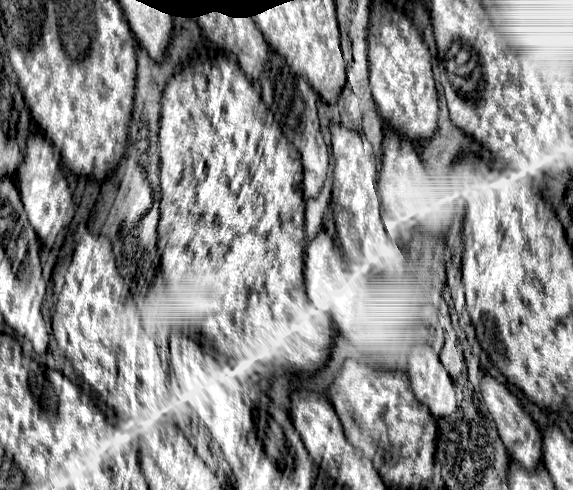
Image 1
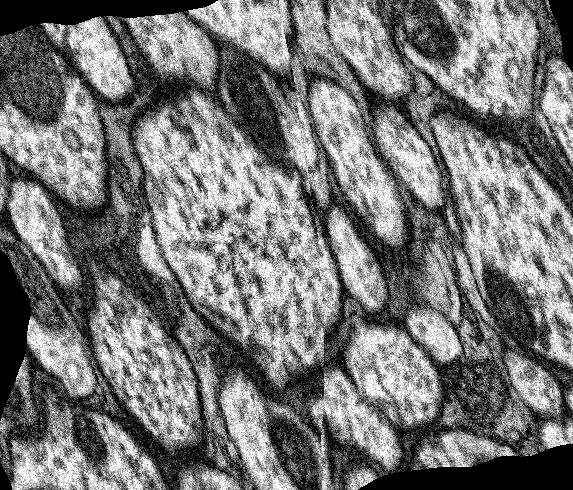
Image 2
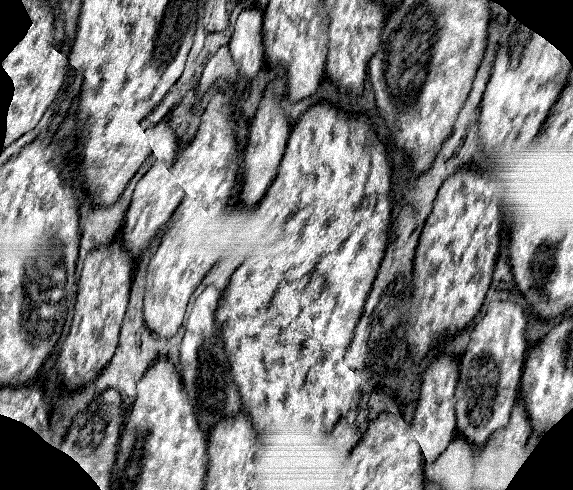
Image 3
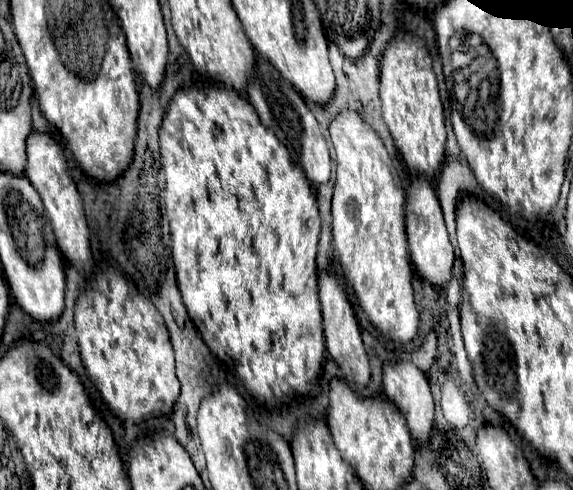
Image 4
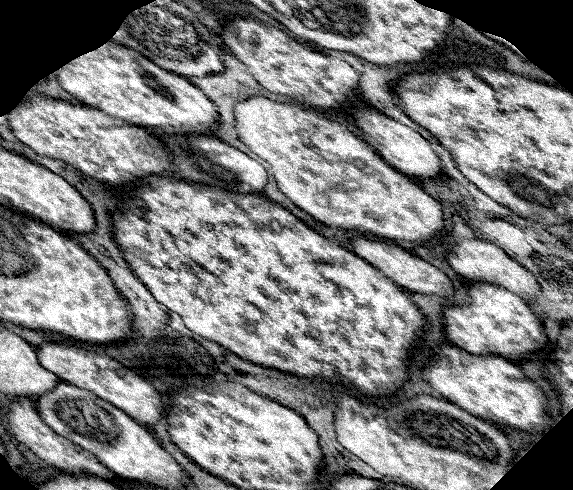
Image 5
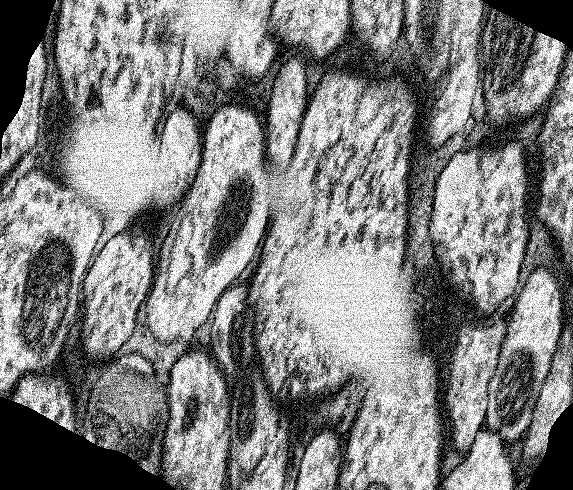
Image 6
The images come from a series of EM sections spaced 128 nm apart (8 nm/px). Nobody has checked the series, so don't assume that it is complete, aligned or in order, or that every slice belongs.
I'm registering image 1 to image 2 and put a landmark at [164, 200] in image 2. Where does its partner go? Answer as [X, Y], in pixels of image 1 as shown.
[177, 166]

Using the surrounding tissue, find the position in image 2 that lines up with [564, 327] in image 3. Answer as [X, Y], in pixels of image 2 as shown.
[27, 408]

